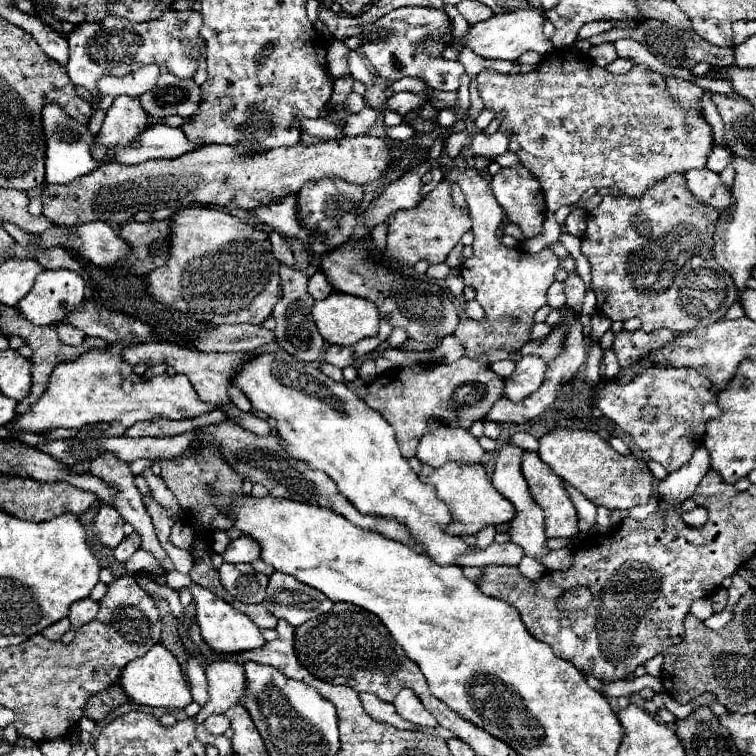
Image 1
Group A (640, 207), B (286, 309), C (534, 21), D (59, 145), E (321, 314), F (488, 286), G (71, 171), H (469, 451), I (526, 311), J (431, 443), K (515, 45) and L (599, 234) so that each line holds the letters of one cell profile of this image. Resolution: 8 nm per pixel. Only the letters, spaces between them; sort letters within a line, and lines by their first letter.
A L
B
C K
D G
E
F I
H J

